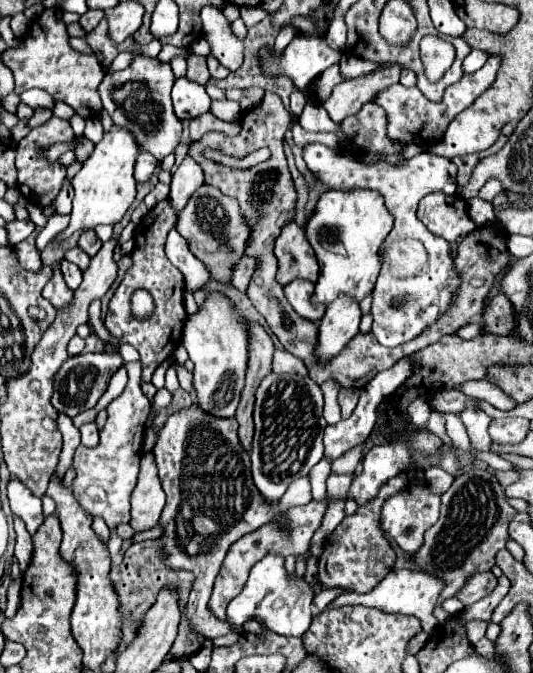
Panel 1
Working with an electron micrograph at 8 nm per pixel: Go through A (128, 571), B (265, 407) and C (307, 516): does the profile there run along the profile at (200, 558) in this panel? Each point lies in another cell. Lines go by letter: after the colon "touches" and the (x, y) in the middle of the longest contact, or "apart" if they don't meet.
A: touches (178, 569)
B: touches (254, 483)
C: touches (218, 573)

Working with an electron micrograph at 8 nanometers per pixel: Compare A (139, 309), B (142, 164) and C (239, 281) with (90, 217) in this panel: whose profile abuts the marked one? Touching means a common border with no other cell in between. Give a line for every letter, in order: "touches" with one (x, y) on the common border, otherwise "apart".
A: apart
B: touches (134, 167)
C: apart

